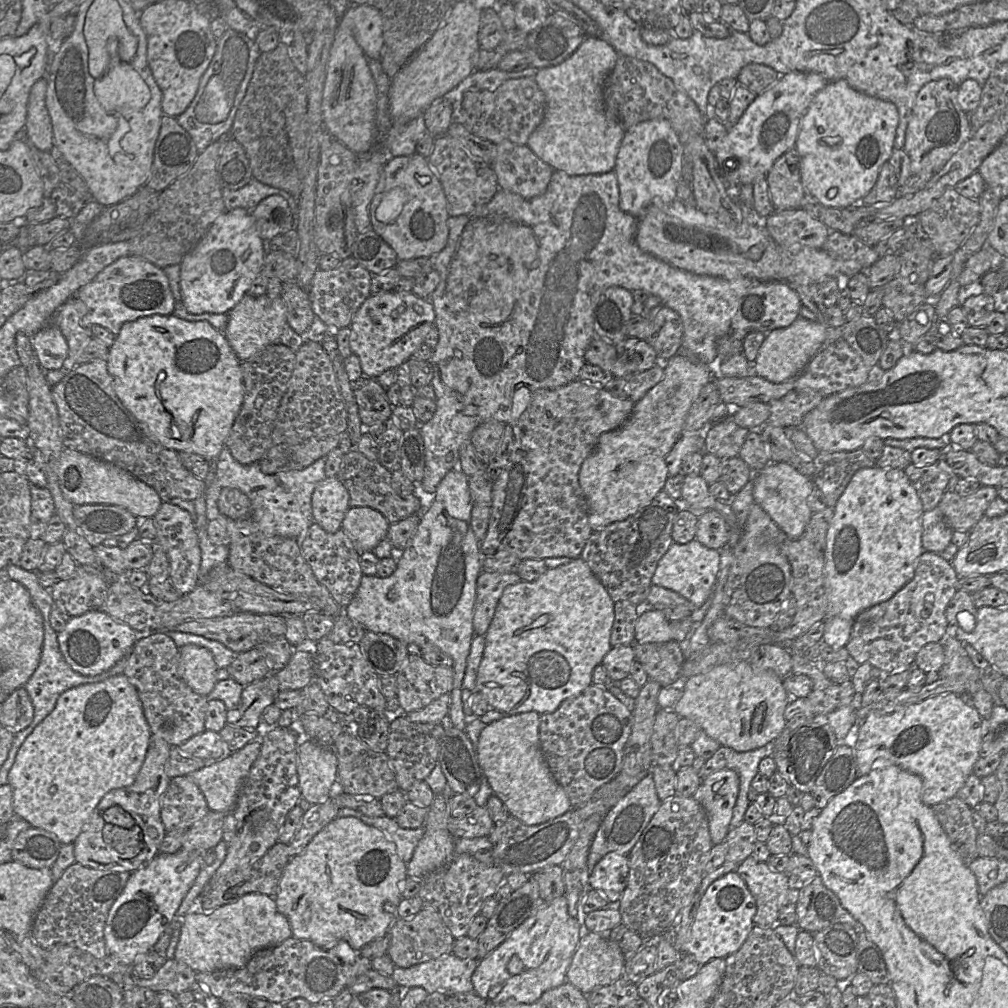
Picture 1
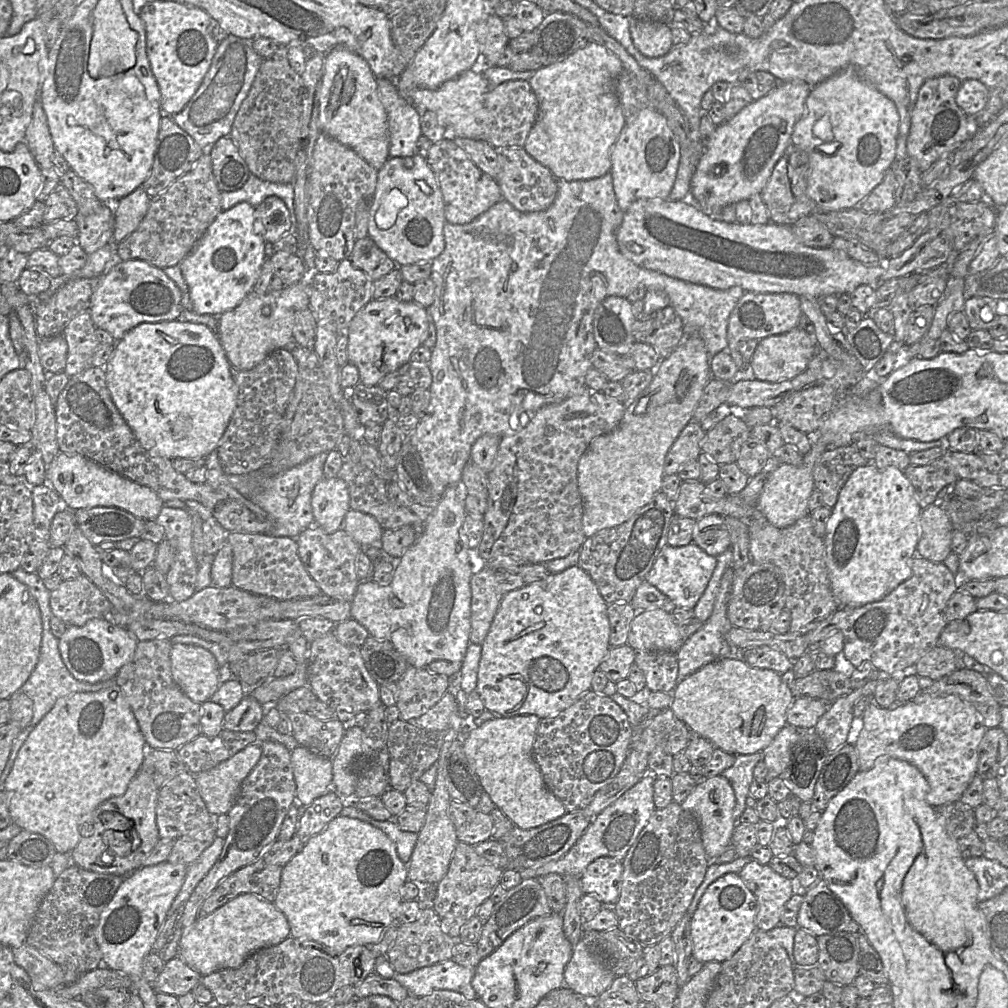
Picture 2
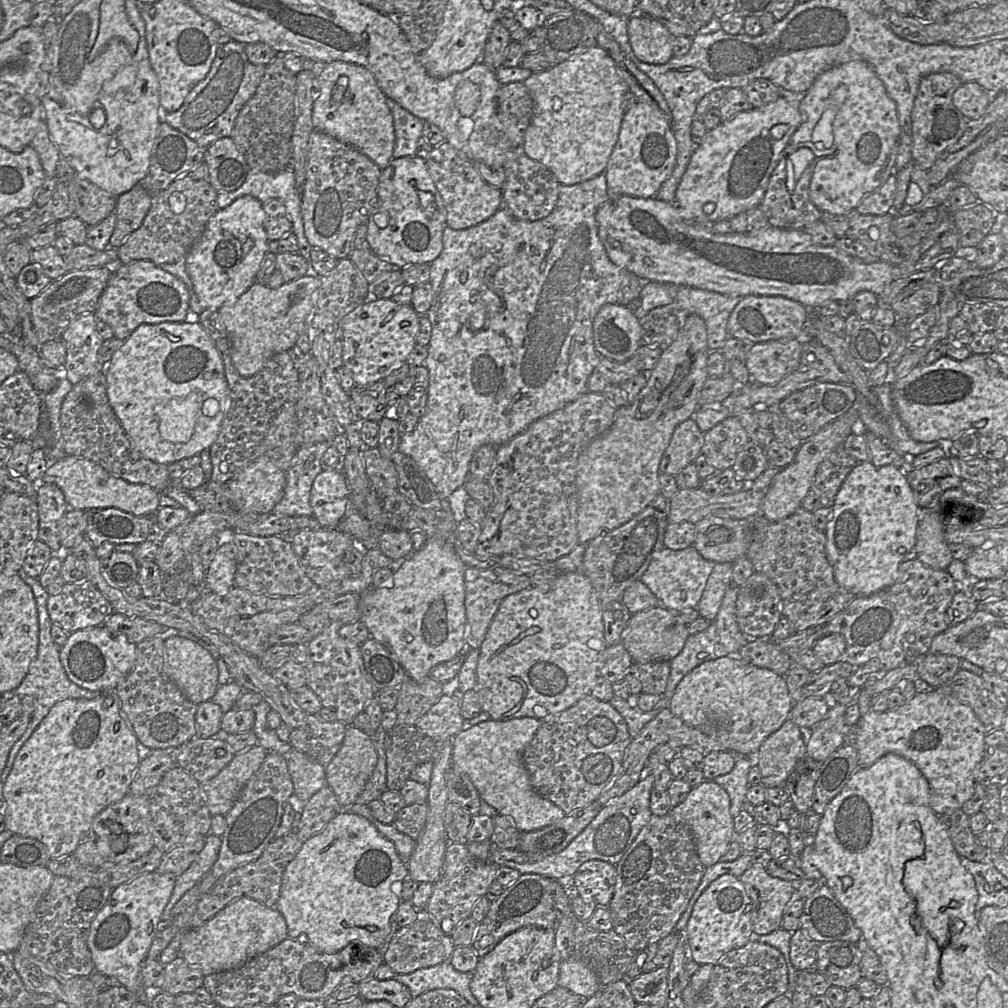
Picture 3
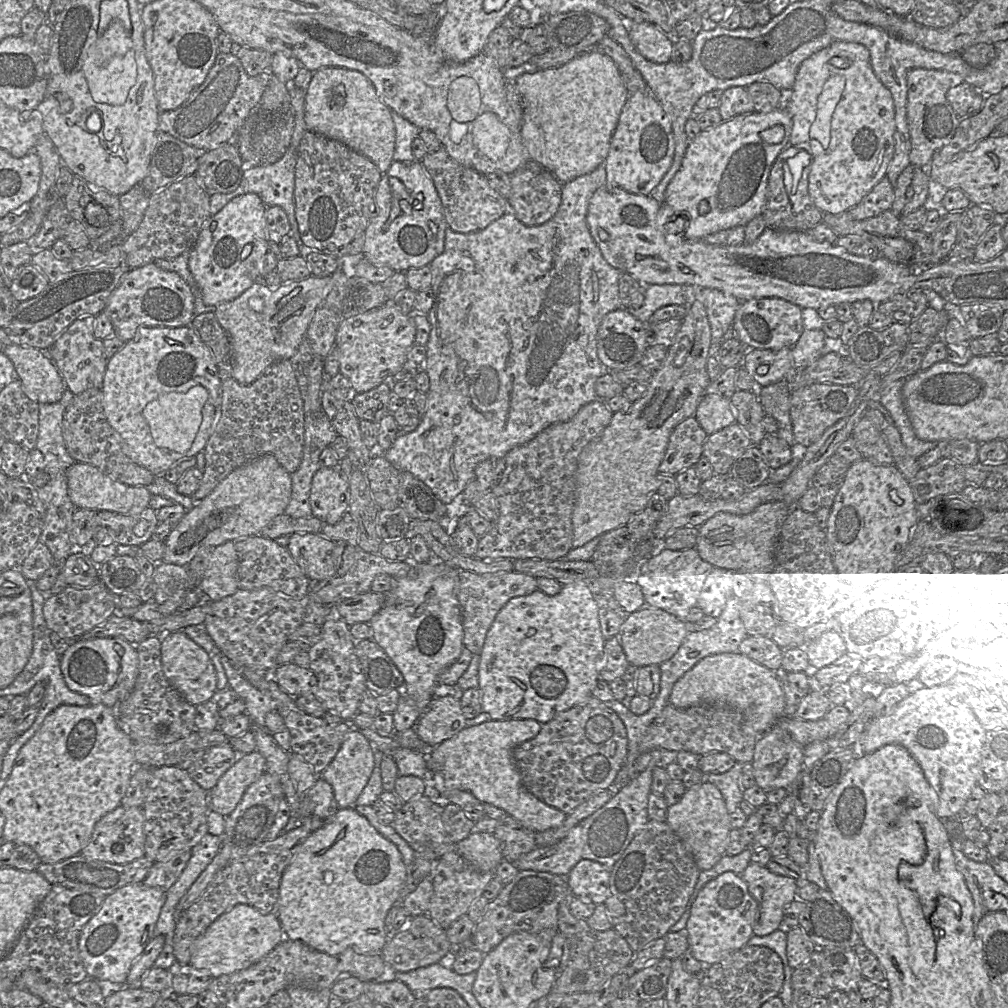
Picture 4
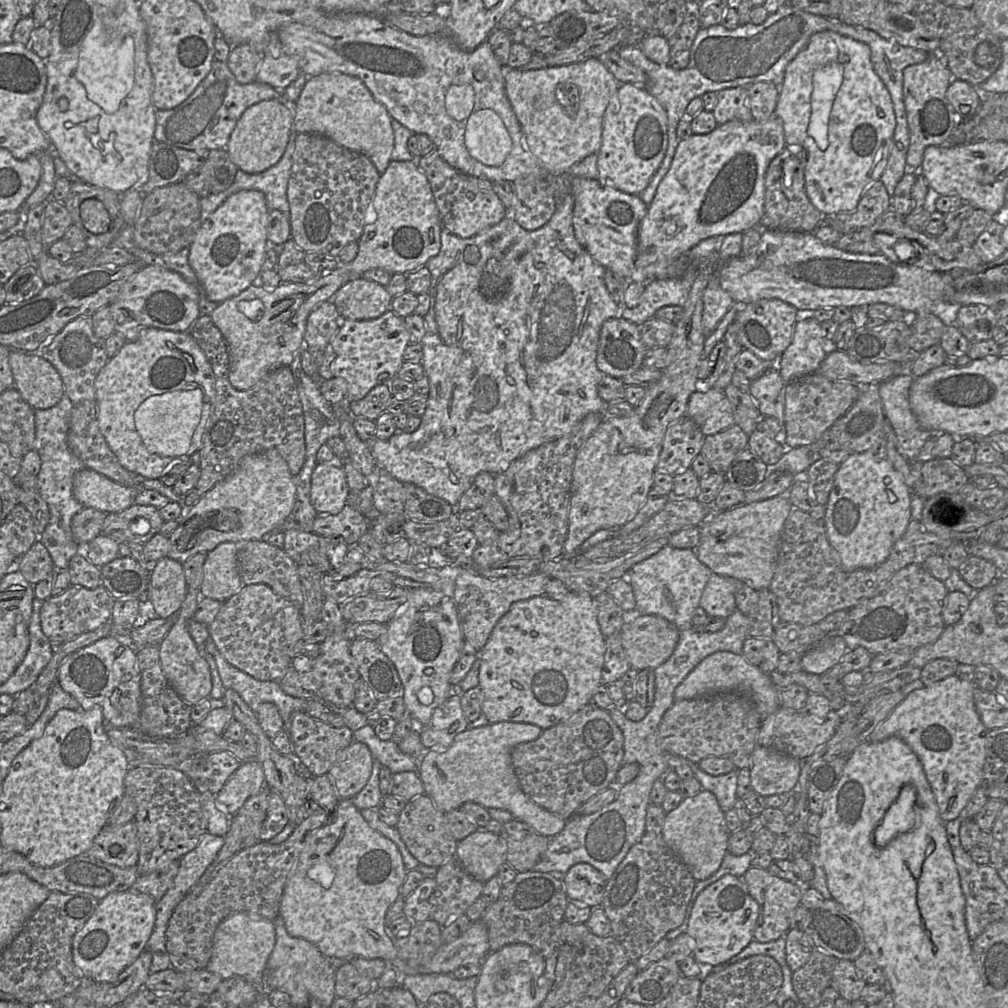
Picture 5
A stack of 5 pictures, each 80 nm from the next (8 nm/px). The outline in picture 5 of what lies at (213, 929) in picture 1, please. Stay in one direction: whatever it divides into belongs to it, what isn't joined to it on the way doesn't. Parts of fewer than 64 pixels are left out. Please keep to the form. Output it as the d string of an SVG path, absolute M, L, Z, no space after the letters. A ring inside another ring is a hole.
M244 912L235 913L217 926L213 936L211 959L205 969L218 974L222 979L243 978L264 995L264 970L275 942L273 920L253 918Z

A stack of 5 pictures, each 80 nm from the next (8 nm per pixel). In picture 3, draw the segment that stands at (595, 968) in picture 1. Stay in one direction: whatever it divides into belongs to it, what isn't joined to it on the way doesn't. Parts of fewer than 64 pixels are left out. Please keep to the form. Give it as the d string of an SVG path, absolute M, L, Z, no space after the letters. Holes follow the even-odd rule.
M570 955L561 963L558 986L579 995L583 999L592 997L601 988L594 971L576 955Z

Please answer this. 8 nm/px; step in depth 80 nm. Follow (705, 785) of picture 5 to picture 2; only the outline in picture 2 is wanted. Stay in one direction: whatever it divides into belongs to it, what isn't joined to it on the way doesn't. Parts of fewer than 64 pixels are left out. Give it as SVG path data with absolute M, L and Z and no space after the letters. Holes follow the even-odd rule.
M761 752L736 755L734 764L721 773L730 782L735 793L735 807L733 810L735 823L737 823L747 807L746 799L749 794L750 785L754 780L753 770L760 760L762 760Z

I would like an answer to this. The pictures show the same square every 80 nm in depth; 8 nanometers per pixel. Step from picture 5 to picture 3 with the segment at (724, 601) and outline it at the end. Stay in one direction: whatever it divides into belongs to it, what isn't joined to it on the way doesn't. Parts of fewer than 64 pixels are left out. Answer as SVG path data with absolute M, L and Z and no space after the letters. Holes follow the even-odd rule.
M716 563L698 602L701 617L712 621L721 607L726 590L733 581L733 563Z

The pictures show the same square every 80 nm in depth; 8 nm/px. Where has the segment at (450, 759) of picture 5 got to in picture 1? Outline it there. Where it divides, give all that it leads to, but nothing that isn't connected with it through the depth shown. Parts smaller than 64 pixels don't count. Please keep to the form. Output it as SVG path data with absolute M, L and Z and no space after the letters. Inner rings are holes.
M535 711L505 716L486 725L475 747L478 763L493 793L504 803L509 814L525 825L542 824L572 809L565 790L553 777L544 758L539 739L539 724L540 714Z

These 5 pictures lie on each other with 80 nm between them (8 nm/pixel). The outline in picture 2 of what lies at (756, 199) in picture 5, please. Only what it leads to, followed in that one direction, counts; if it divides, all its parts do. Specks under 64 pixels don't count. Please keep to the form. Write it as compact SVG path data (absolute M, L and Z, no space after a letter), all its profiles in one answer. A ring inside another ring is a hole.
M803 81L780 82L761 99L753 100L733 118L717 126L695 166L689 199L709 216L726 205L761 193L774 166L791 145L794 126L804 116L811 89Z

